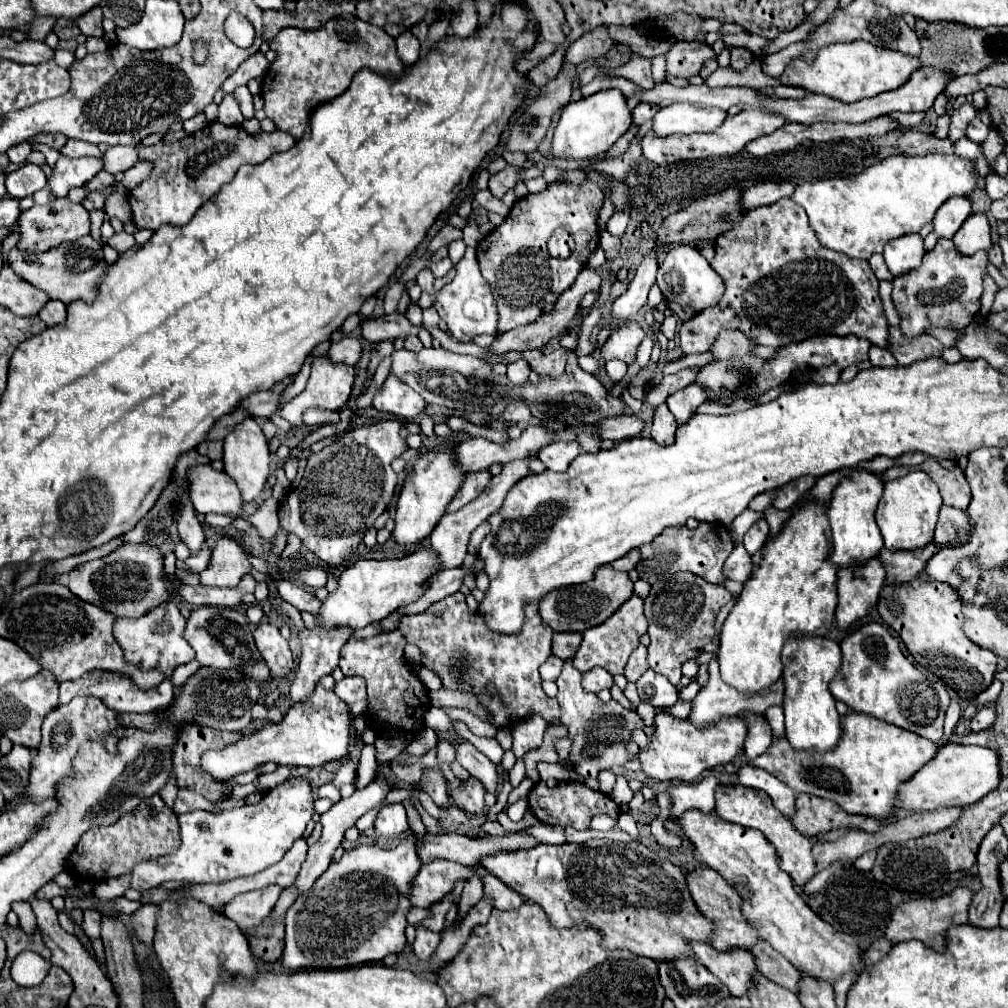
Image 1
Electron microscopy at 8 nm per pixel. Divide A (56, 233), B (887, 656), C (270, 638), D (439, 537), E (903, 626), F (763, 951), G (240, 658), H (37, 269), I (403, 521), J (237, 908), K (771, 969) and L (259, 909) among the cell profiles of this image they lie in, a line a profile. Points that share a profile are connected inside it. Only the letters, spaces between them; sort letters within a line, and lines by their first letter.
A
B
C
D
E
F K
G
H
I
J L

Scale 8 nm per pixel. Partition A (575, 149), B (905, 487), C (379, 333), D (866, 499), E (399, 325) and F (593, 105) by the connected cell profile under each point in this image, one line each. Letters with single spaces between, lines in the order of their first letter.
A F
B
C E
D

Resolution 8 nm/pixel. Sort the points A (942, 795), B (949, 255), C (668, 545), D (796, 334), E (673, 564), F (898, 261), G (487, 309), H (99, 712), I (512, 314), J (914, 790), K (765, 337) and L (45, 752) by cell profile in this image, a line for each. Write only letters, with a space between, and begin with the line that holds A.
A J
B
C E
D K
F
G
H L
I

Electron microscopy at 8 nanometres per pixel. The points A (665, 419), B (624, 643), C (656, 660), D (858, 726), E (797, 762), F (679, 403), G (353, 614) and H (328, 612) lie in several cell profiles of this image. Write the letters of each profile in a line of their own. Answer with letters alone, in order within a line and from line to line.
A
B
C
D E
F
G H

